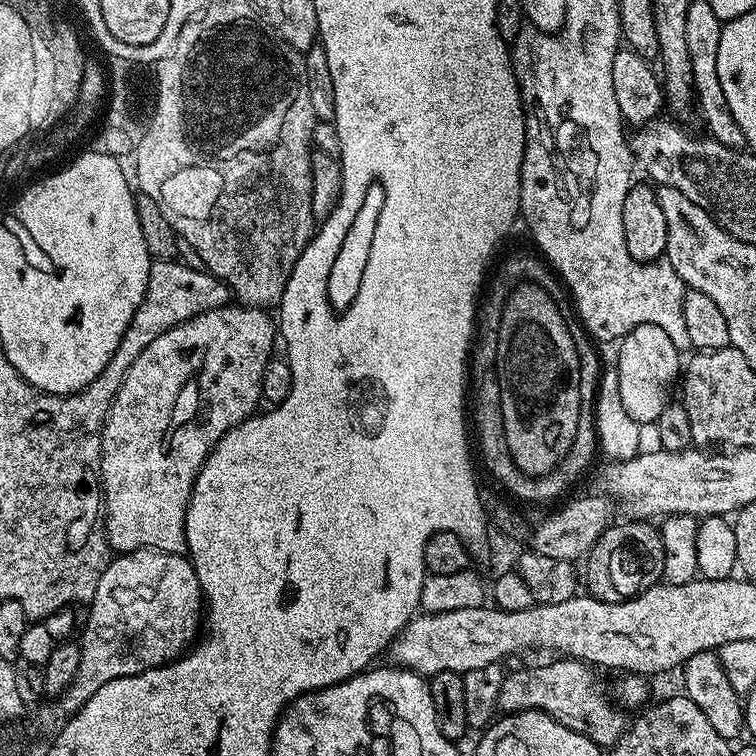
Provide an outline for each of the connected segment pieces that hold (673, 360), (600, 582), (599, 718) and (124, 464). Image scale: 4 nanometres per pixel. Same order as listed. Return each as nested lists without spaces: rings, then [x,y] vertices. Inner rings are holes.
[[[643,324],[642,326],[634,326],[634,330],[630,330],[619,341],[620,357],[614,361],[614,367],[618,374],[618,390],[622,393],[622,406],[626,406],[626,414],[630,414],[630,418],[634,418],[634,422],[641,424],[655,424],[656,419],[662,414],[662,410],[666,410],[666,406],[673,399],[672,383],[677,383],[678,377],[682,372],[682,353],[674,346],[674,342],[670,342],[670,338],[666,334],[666,330],[662,330],[662,326],[650,326]]]
[[[638,518],[623,522],[609,525],[585,561],[587,593],[607,604],[640,595],[659,583],[664,575],[665,547],[662,546],[659,529],[653,523]]]
[[[571,658],[553,660],[556,660],[553,664],[544,664],[541,668],[509,671],[502,682],[502,691],[498,694],[497,709],[504,714],[545,712],[562,722],[562,726],[590,738],[601,749],[613,748],[626,731],[625,713],[615,703],[608,704],[599,682],[596,681],[597,673],[589,665]]]
[[[232,302],[222,308],[212,308],[208,312],[190,318],[185,324],[166,330],[166,334],[158,334],[138,358],[134,358],[134,366],[126,370],[126,378],[118,390],[104,421],[104,432],[100,435],[100,483],[102,485],[102,516],[104,531],[108,537],[108,546],[113,553],[133,552],[135,548],[161,548],[164,552],[187,553],[186,546],[186,510],[192,497],[192,487],[200,468],[212,453],[217,444],[234,426],[241,424],[257,411],[256,403],[261,403],[262,374],[266,370],[266,362],[273,359],[272,347],[278,344],[278,328],[268,317],[269,313],[262,308],[250,308]]]

